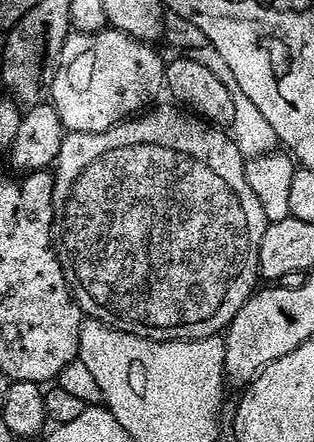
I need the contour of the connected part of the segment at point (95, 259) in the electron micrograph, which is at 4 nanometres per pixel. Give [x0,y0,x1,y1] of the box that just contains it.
[51,106,268,339]

